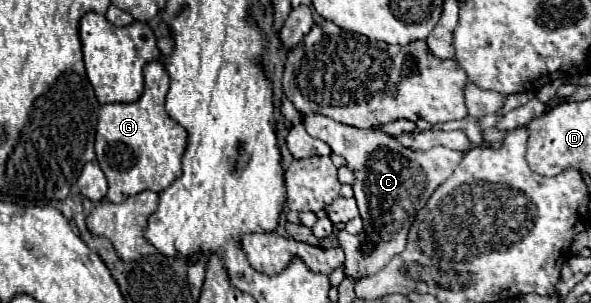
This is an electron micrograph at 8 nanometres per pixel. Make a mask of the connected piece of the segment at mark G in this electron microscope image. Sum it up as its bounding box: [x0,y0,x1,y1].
[95,60,187,202]

